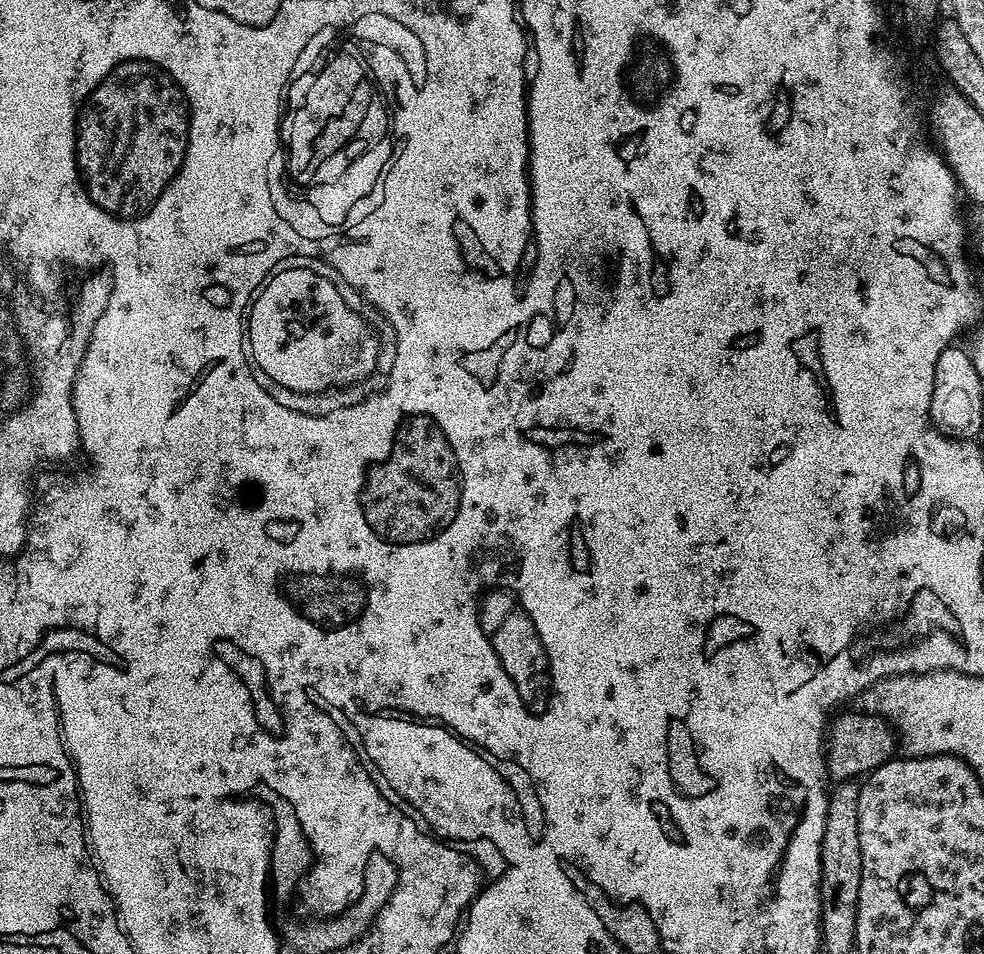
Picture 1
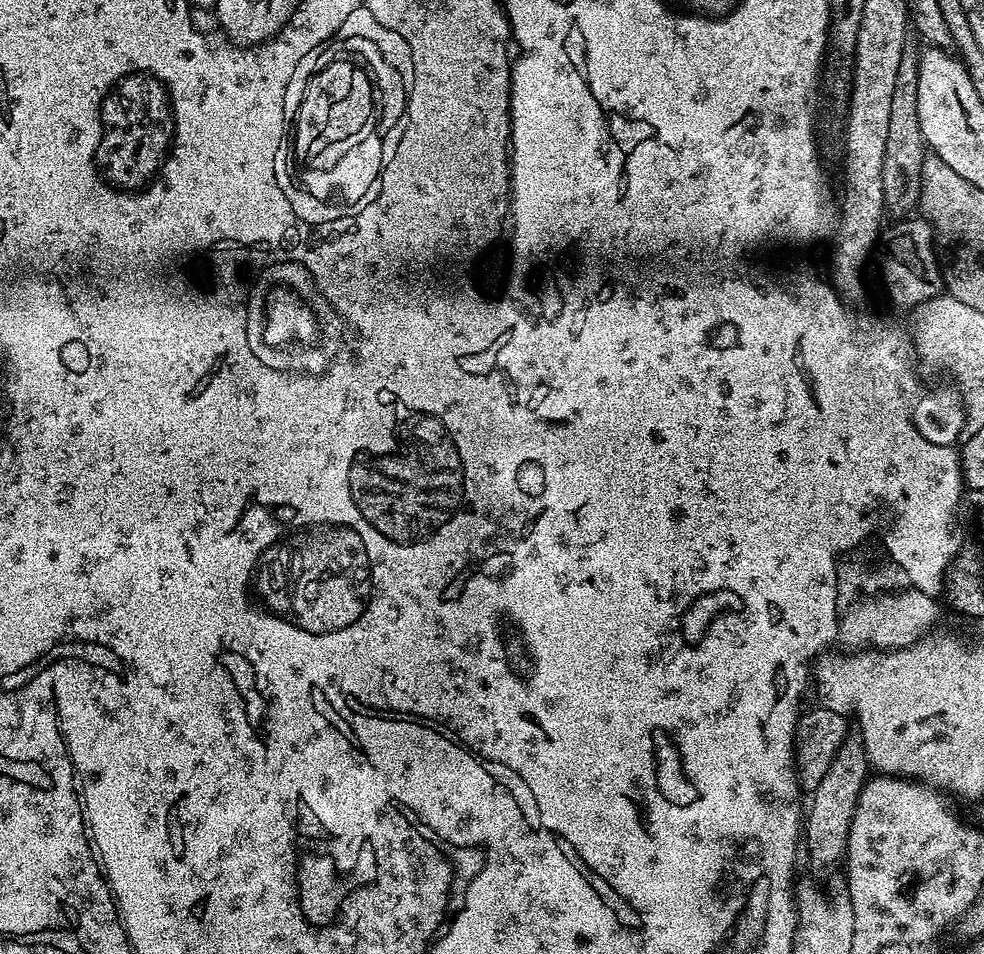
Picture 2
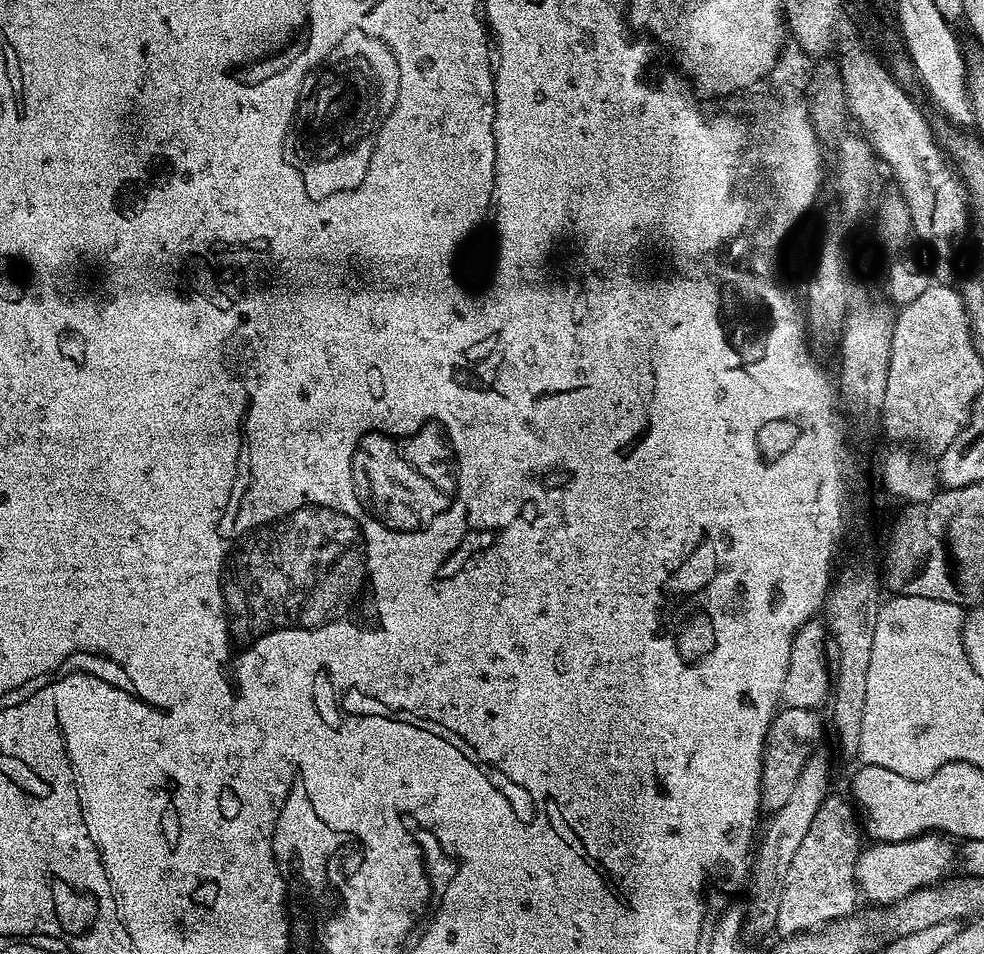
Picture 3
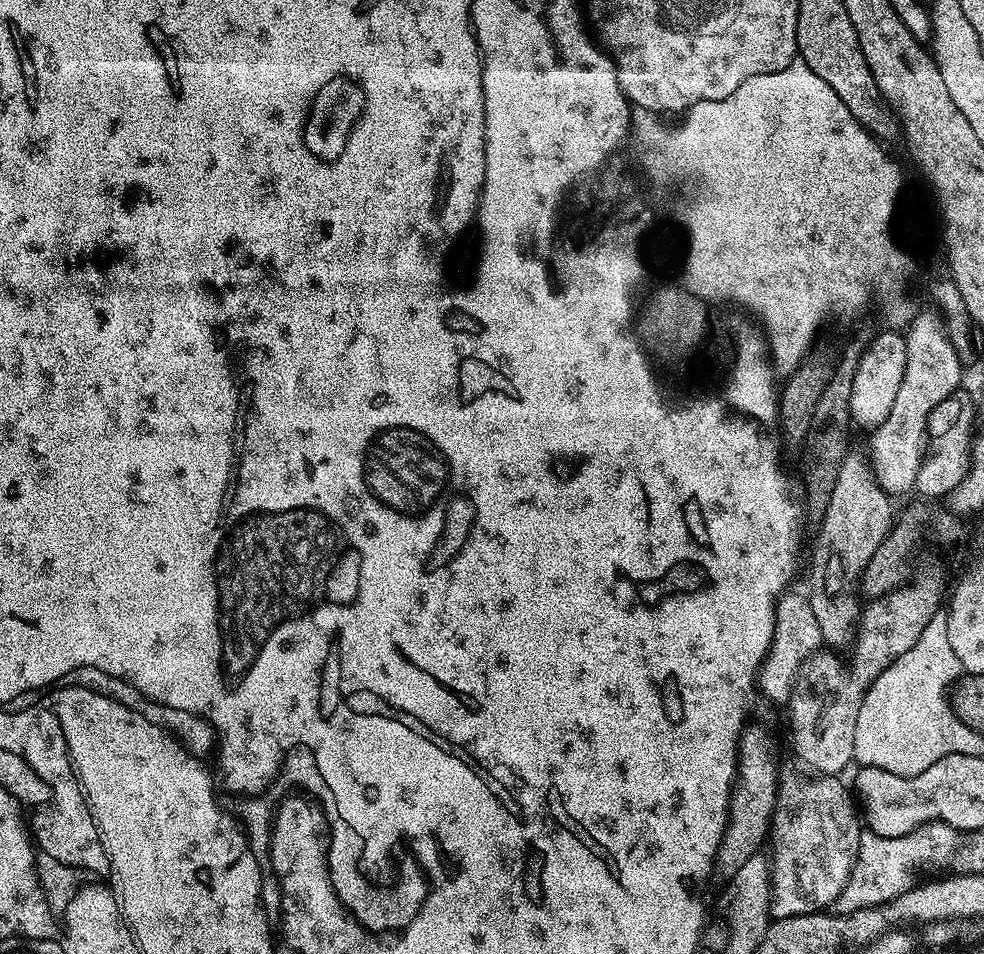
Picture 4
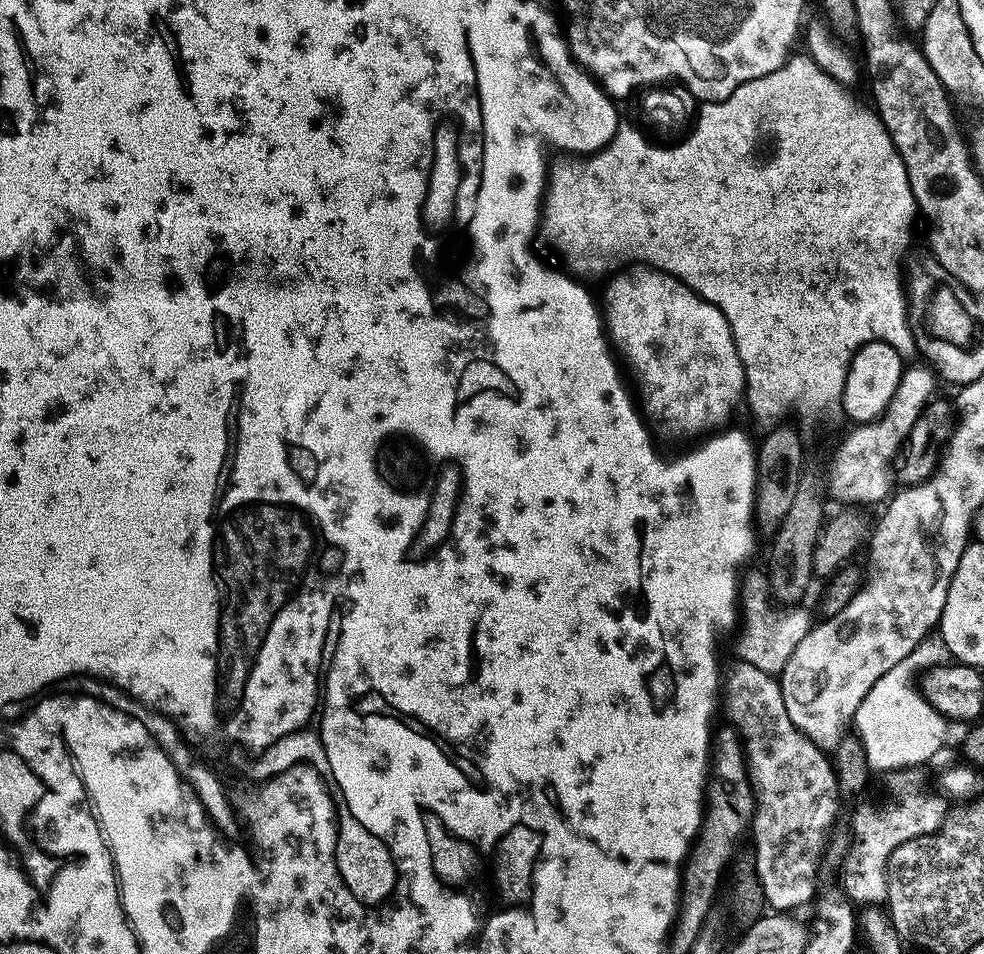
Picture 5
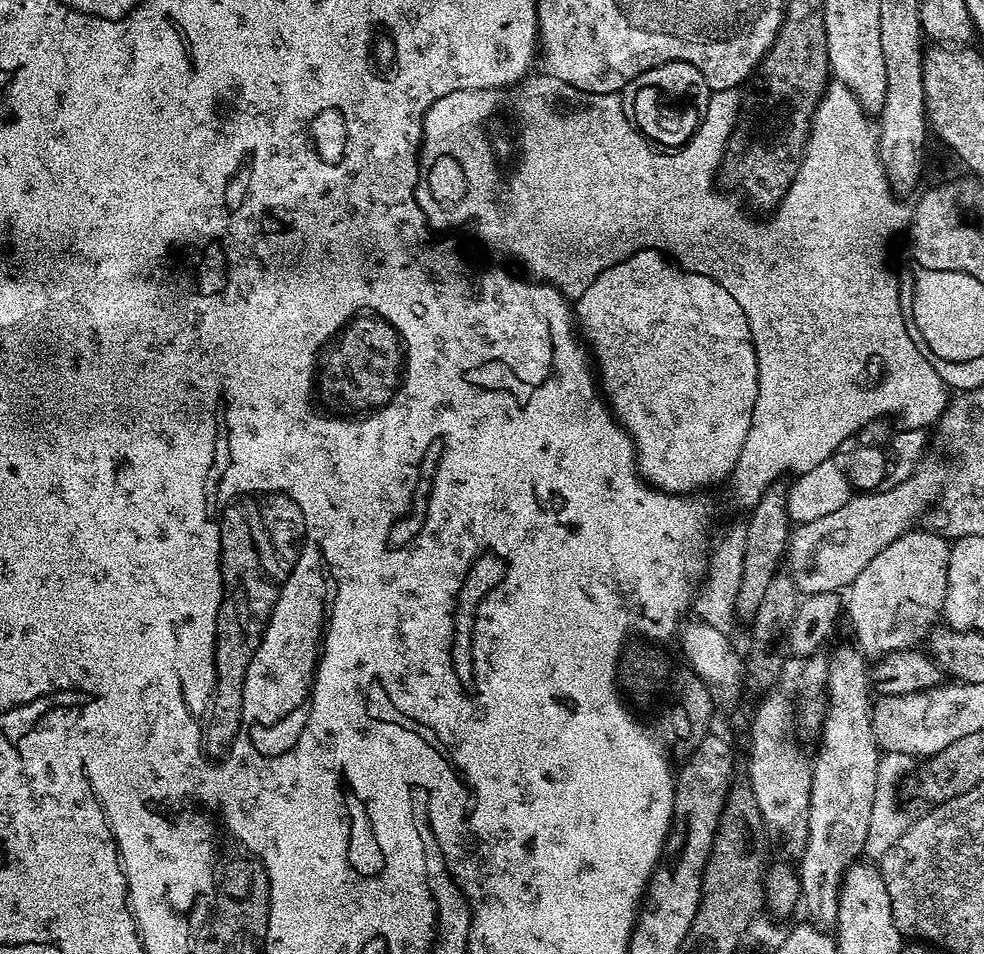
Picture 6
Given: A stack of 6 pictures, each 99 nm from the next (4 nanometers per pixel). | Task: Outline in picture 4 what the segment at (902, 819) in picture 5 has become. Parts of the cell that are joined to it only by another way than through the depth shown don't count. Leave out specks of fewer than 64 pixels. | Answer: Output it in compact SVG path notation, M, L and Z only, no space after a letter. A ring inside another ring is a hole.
M942 822L924 823L902 837L884 837L869 830L861 831L859 852L851 868L851 876L833 904L833 913L850 914L890 902L923 879L918 869L924 866L944 866L948 862L950 864L961 843L961 833Z

